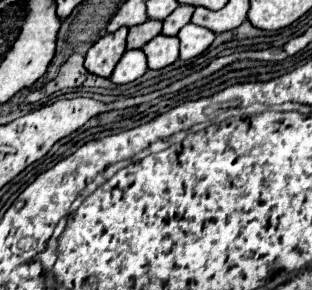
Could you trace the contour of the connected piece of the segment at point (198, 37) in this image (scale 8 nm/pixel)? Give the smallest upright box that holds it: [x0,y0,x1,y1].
[178,22,214,62]

